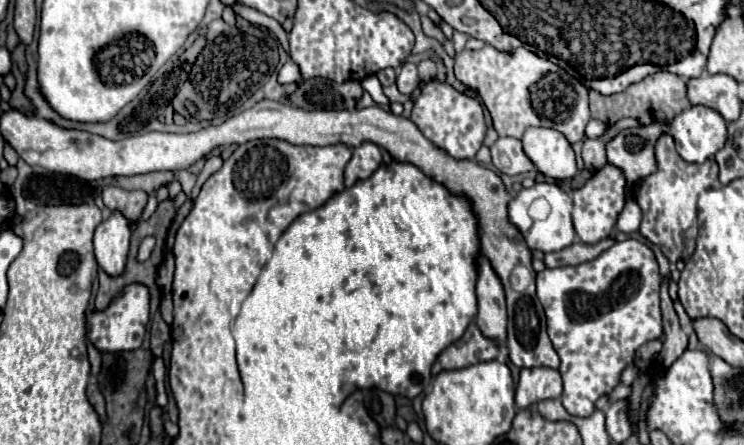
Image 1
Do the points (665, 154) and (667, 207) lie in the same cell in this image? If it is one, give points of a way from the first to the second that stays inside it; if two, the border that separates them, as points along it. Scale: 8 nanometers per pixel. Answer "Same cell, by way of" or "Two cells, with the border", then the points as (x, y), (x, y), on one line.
Same cell, by way of (665, 176)

